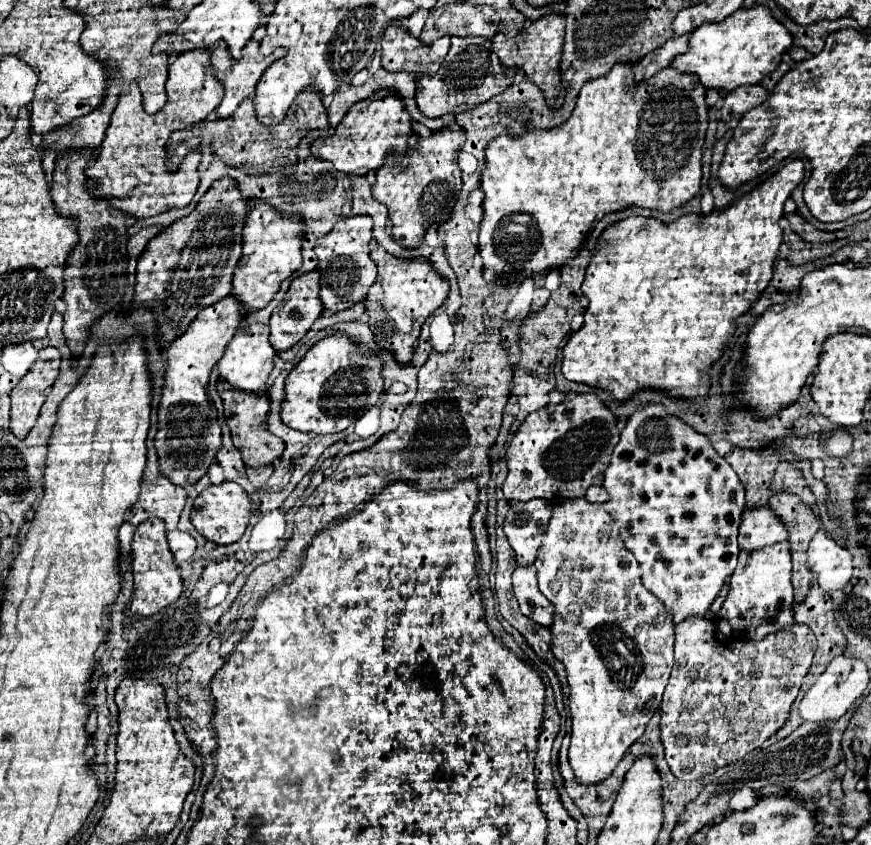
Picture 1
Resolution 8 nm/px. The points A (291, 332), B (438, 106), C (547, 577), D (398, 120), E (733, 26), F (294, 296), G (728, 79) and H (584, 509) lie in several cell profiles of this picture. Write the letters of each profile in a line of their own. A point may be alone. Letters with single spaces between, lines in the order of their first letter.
A F
B
C H
D
E G

